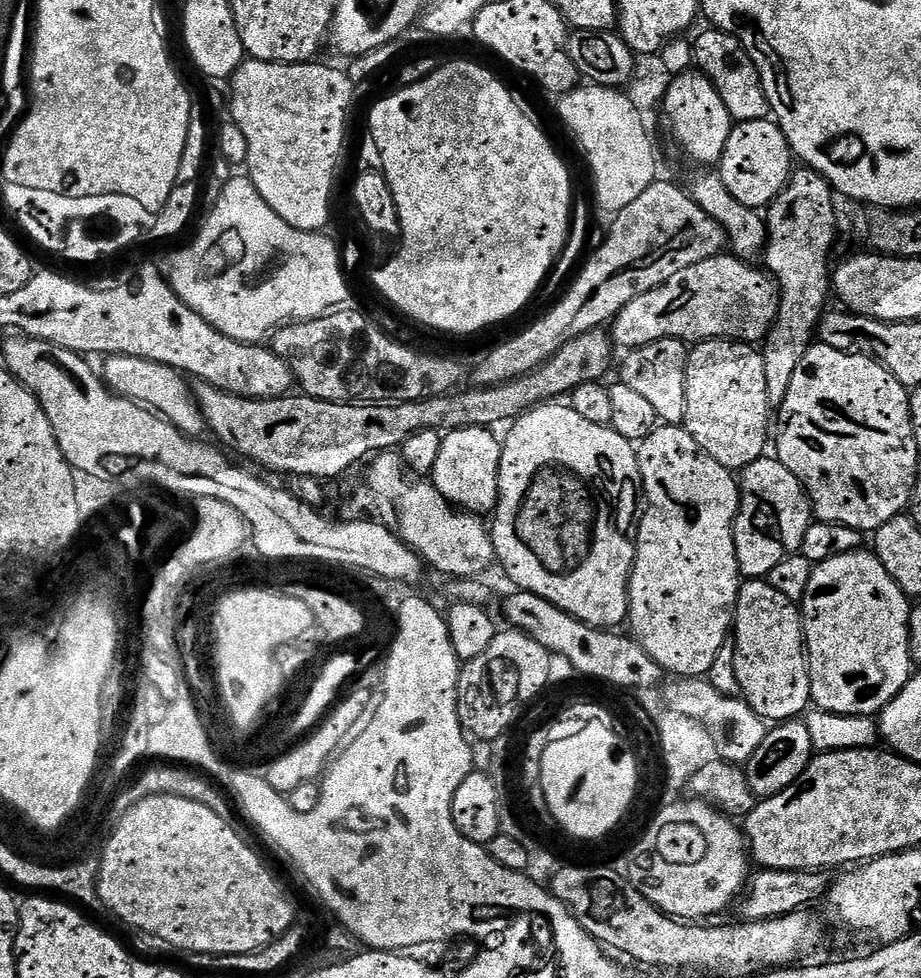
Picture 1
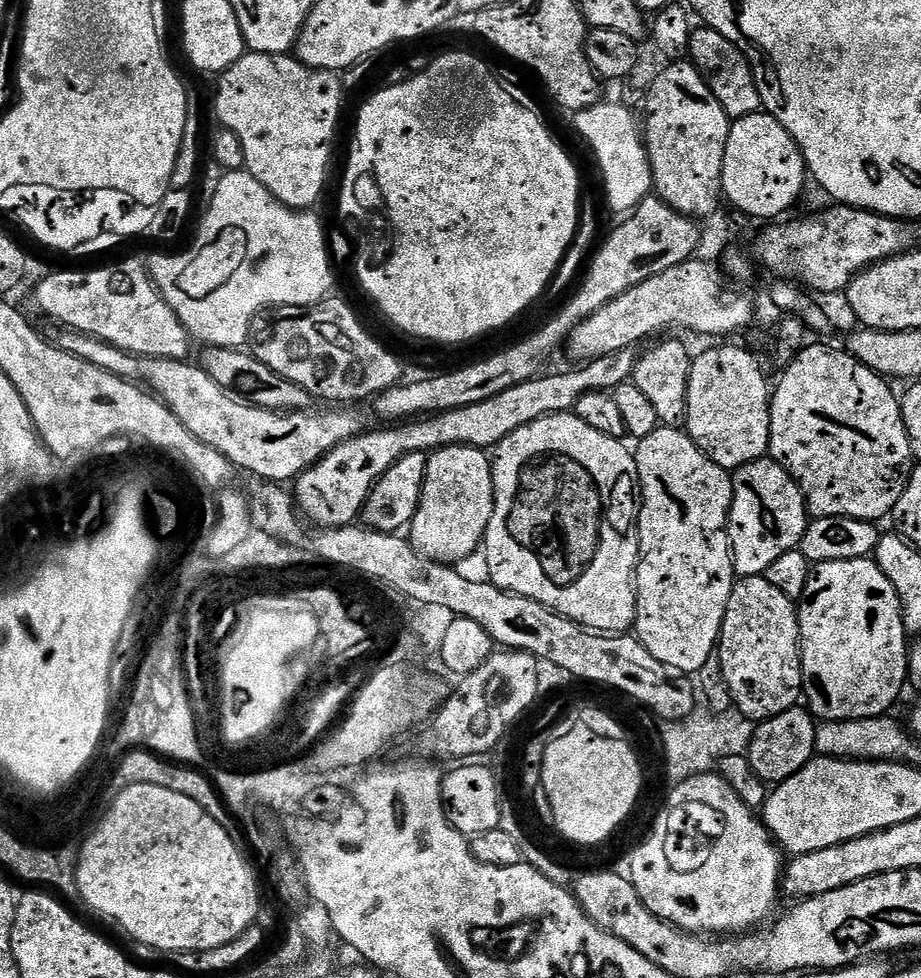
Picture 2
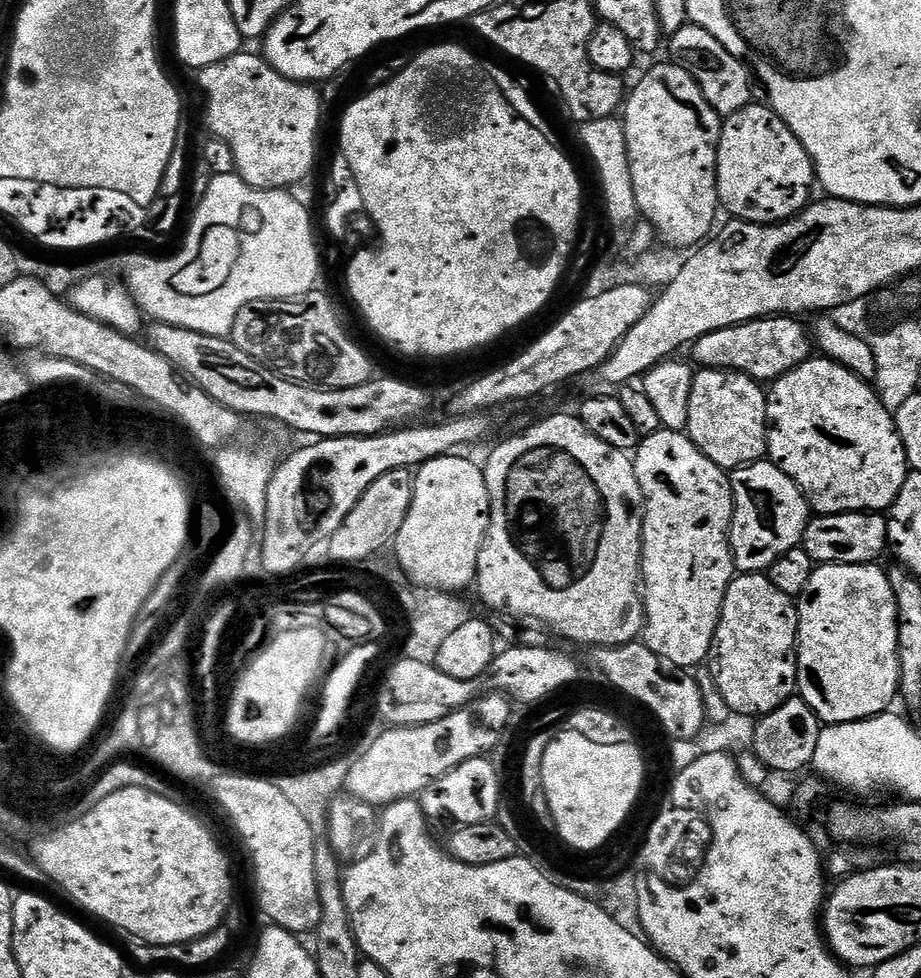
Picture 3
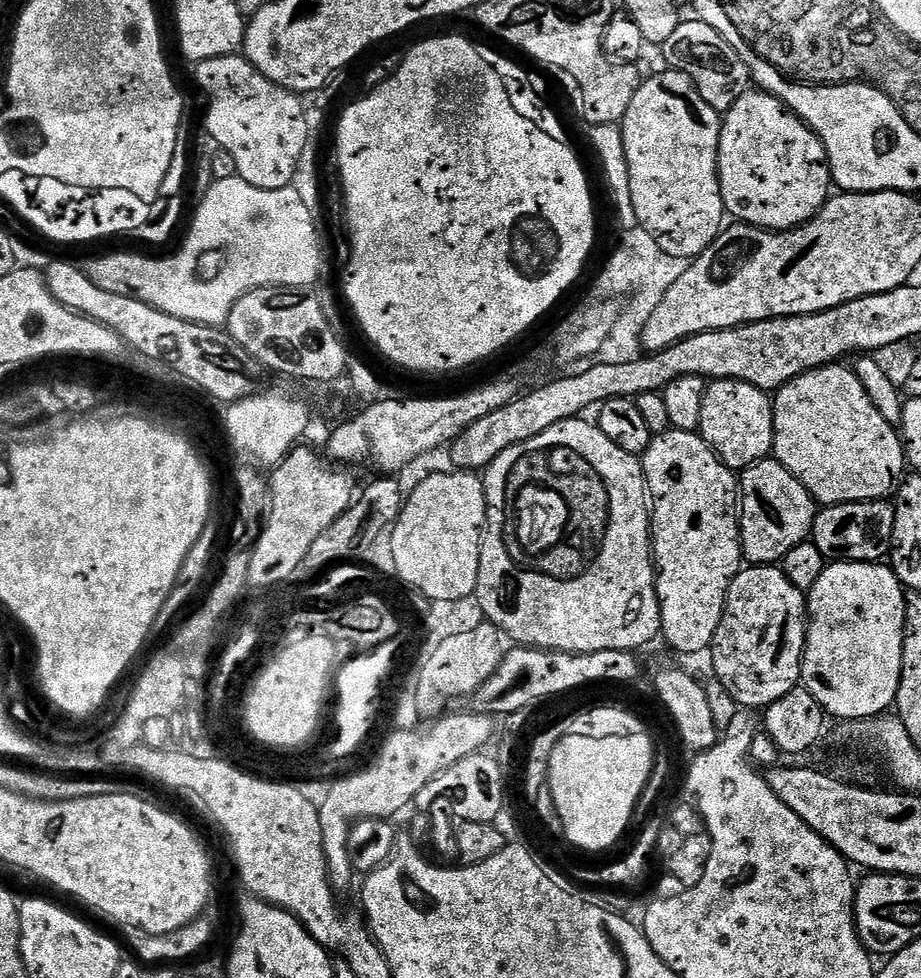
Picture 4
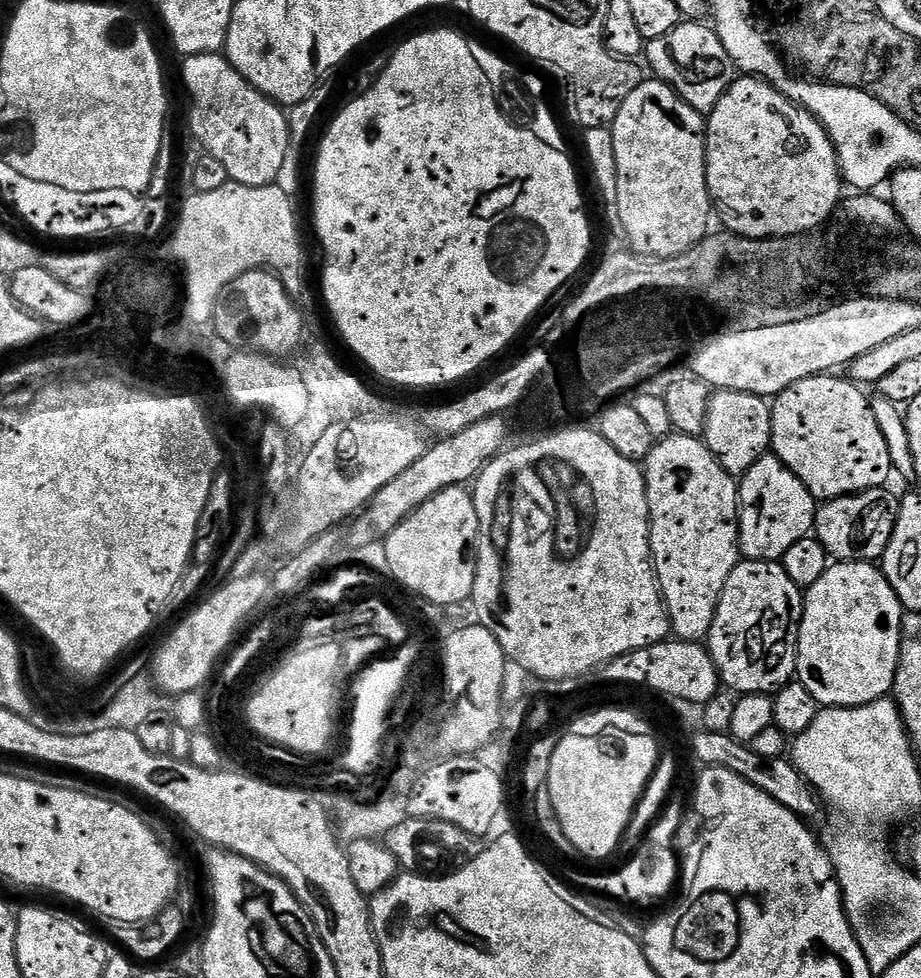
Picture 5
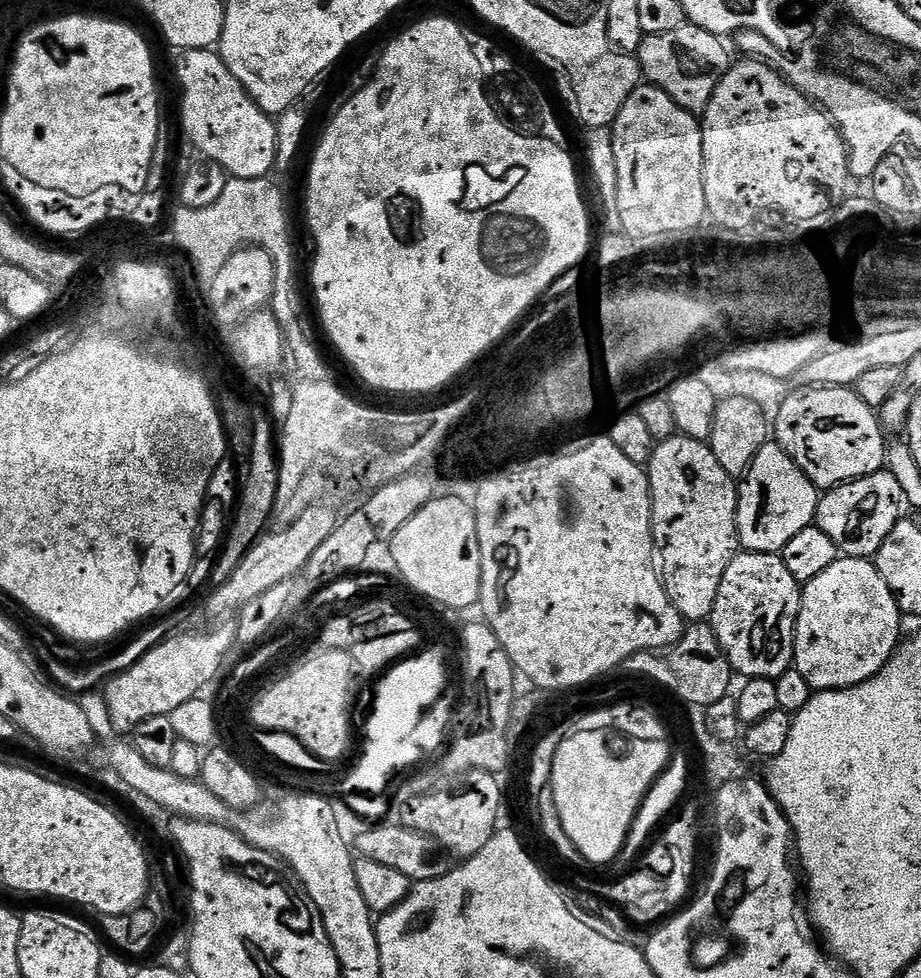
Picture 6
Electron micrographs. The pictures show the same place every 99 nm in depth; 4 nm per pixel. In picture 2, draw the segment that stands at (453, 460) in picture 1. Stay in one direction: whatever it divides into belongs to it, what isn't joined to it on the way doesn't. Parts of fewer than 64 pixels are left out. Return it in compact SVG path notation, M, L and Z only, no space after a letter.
M450 446L437 448L428 456L428 469L424 475L424 489L417 512L410 523L410 543L420 556L436 560L440 564L459 565L472 551L481 547L490 518L494 514L494 482L492 481L492 460L482 448L470 446Z

